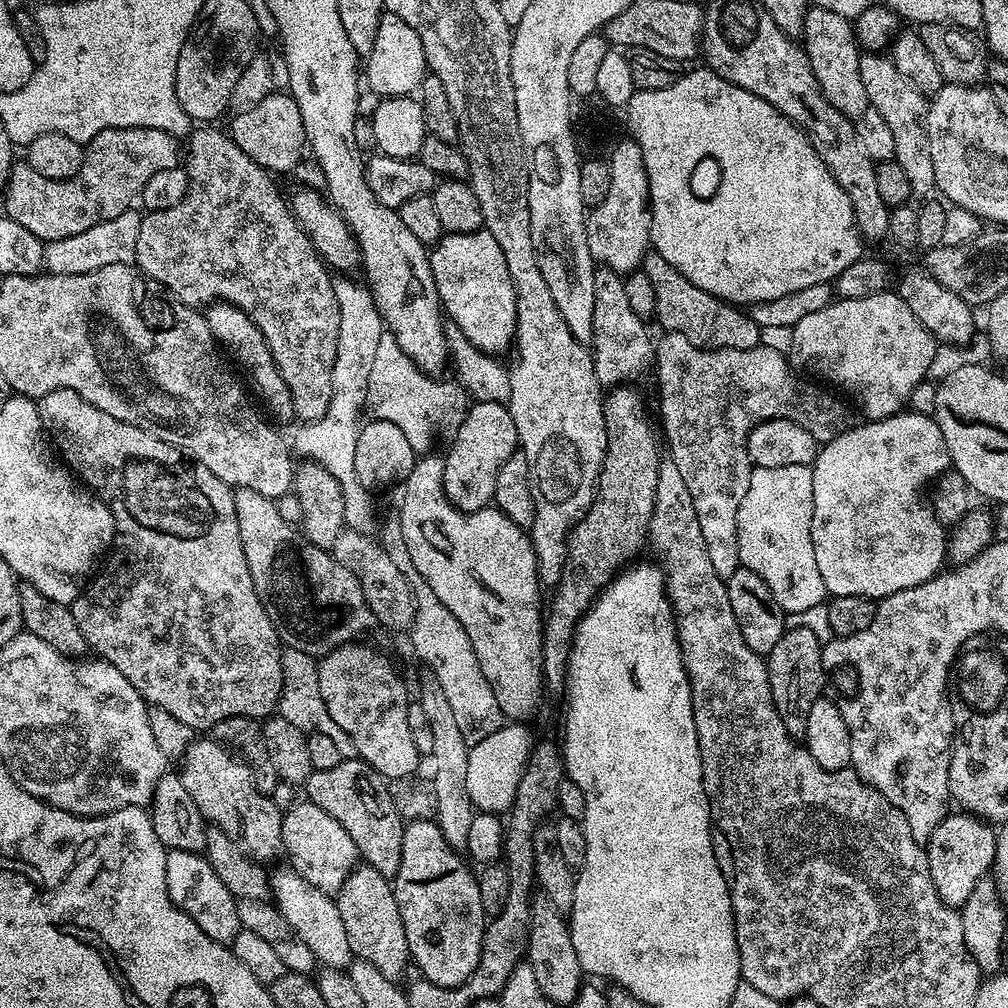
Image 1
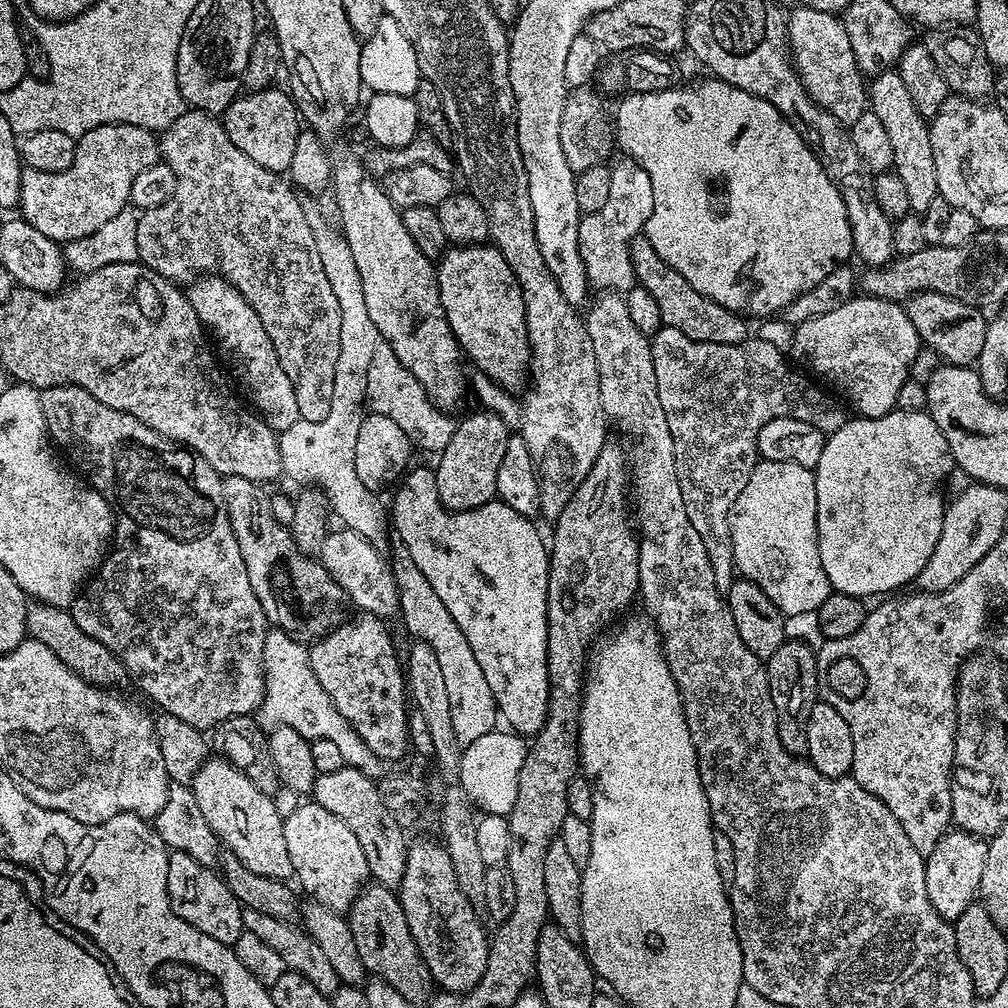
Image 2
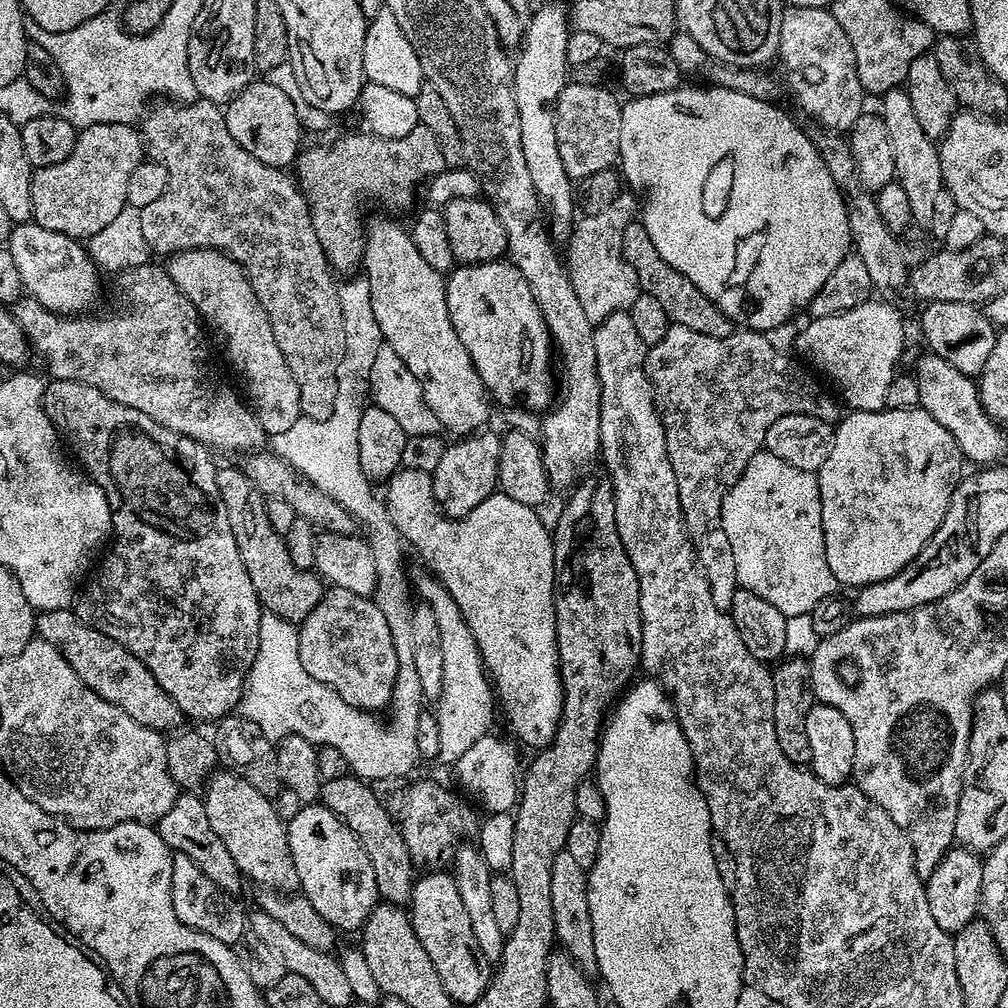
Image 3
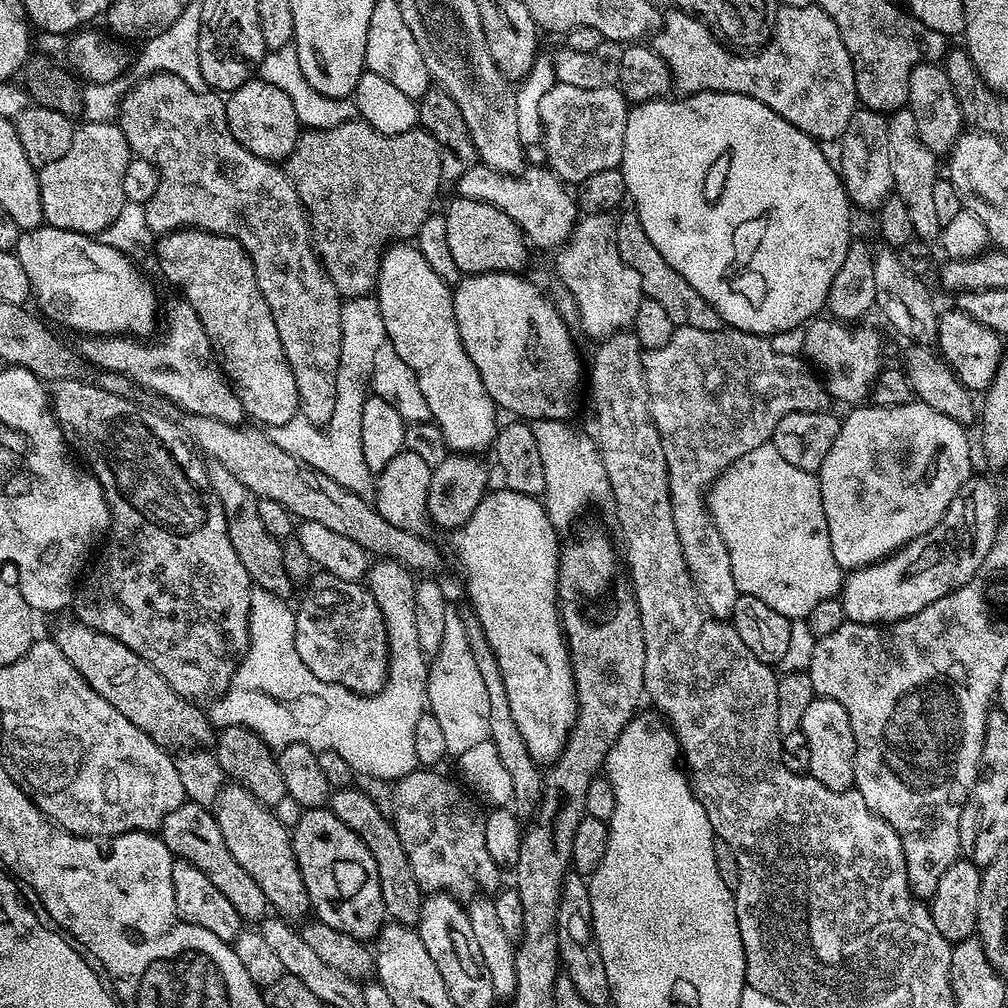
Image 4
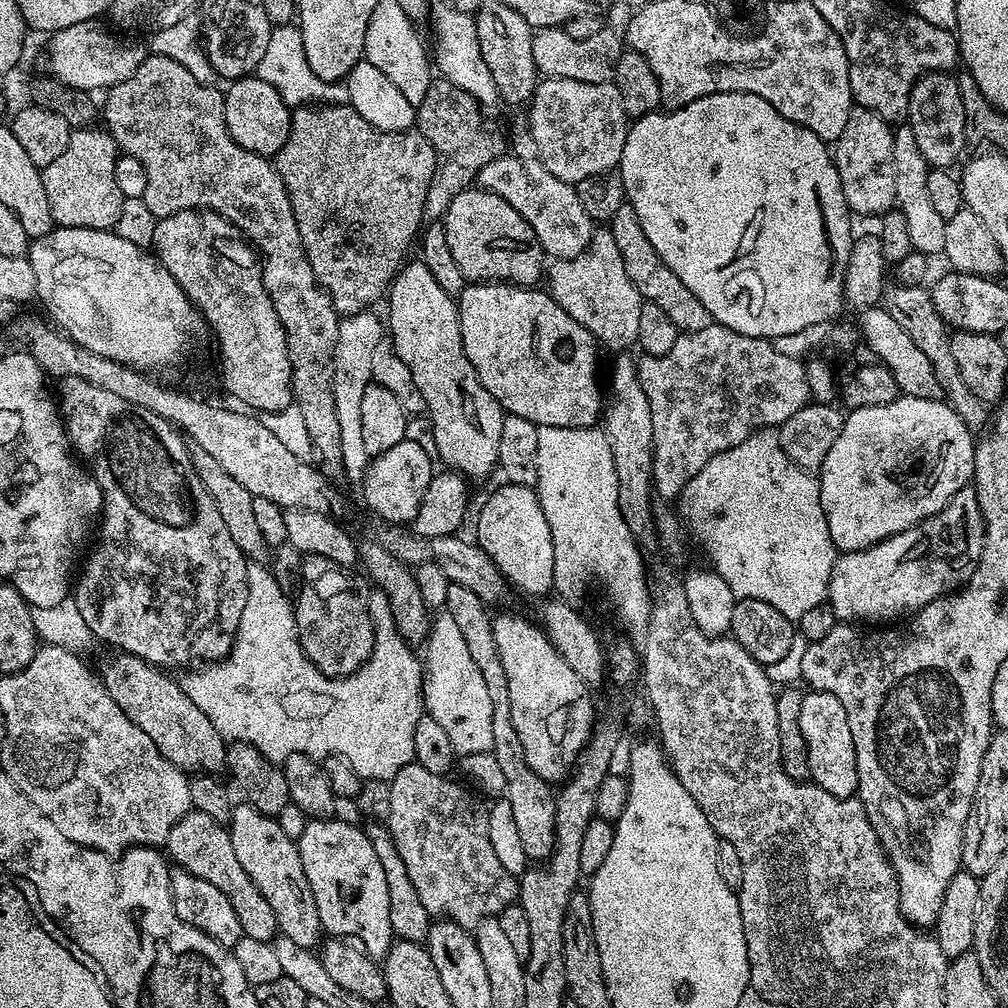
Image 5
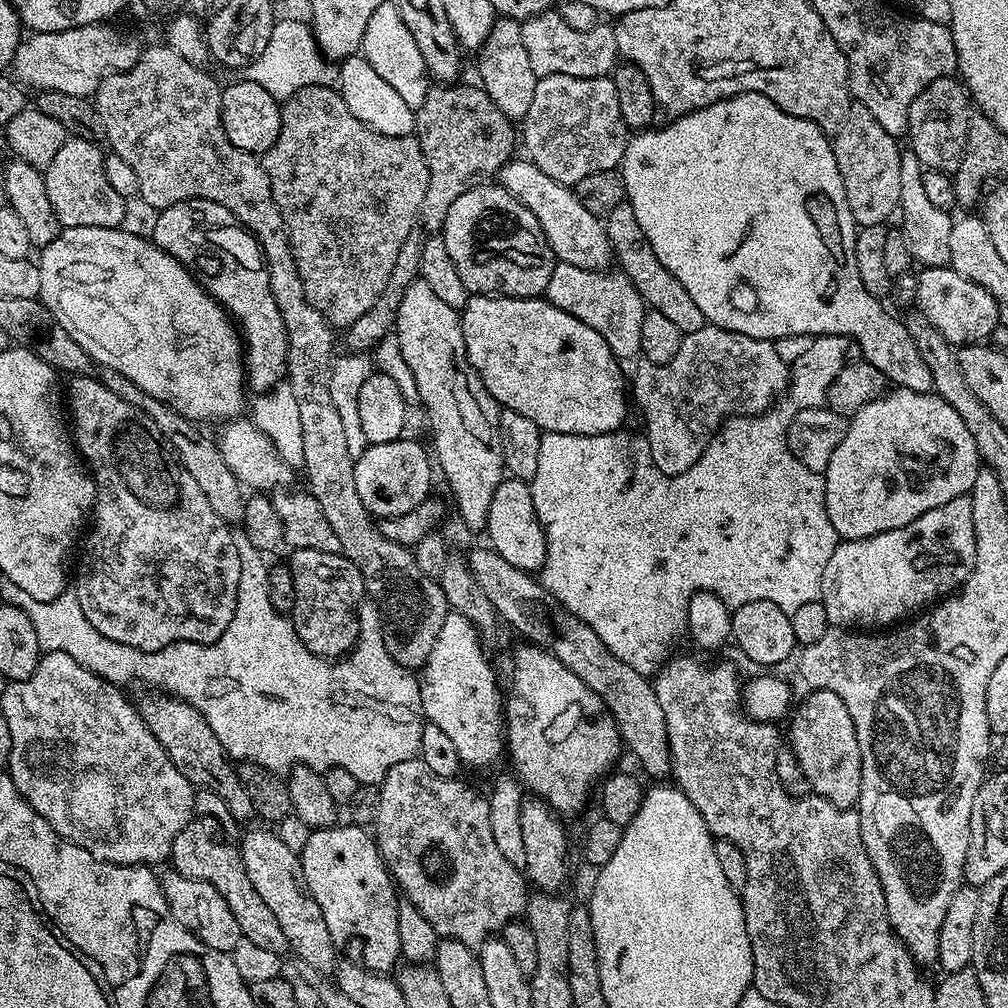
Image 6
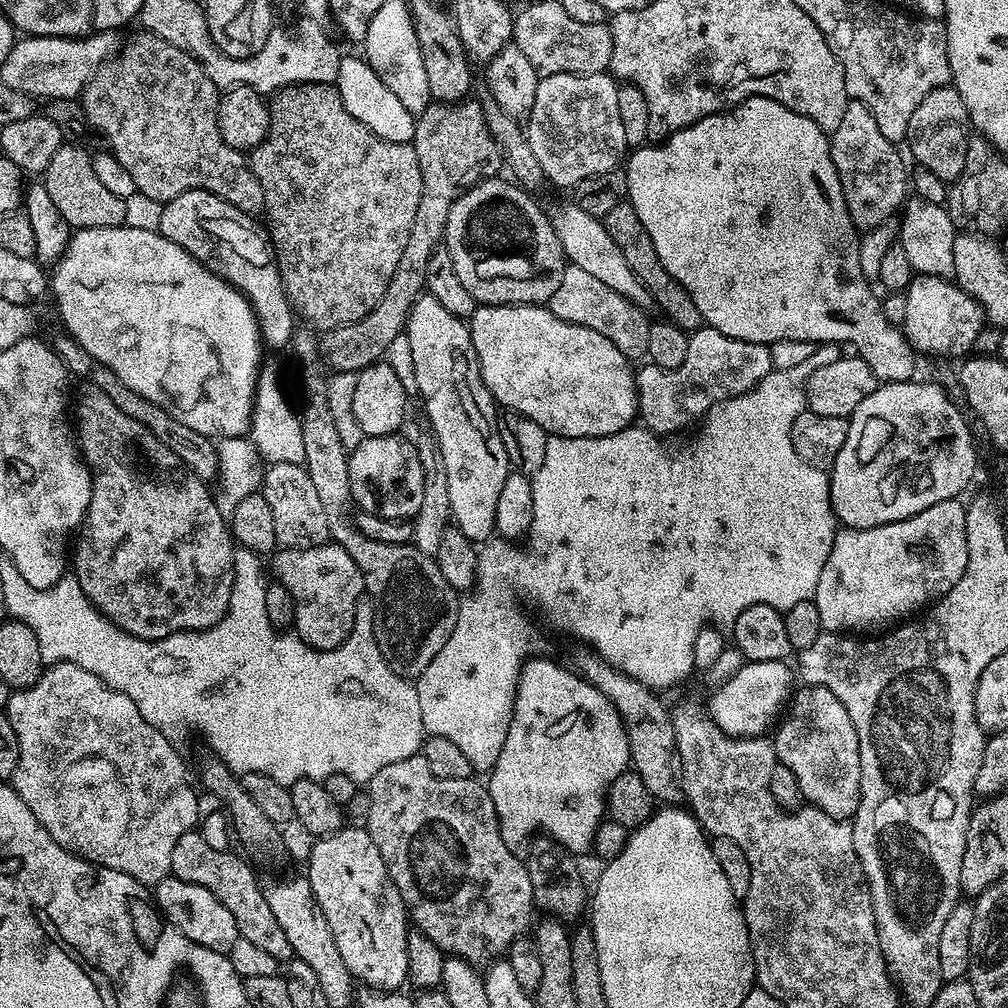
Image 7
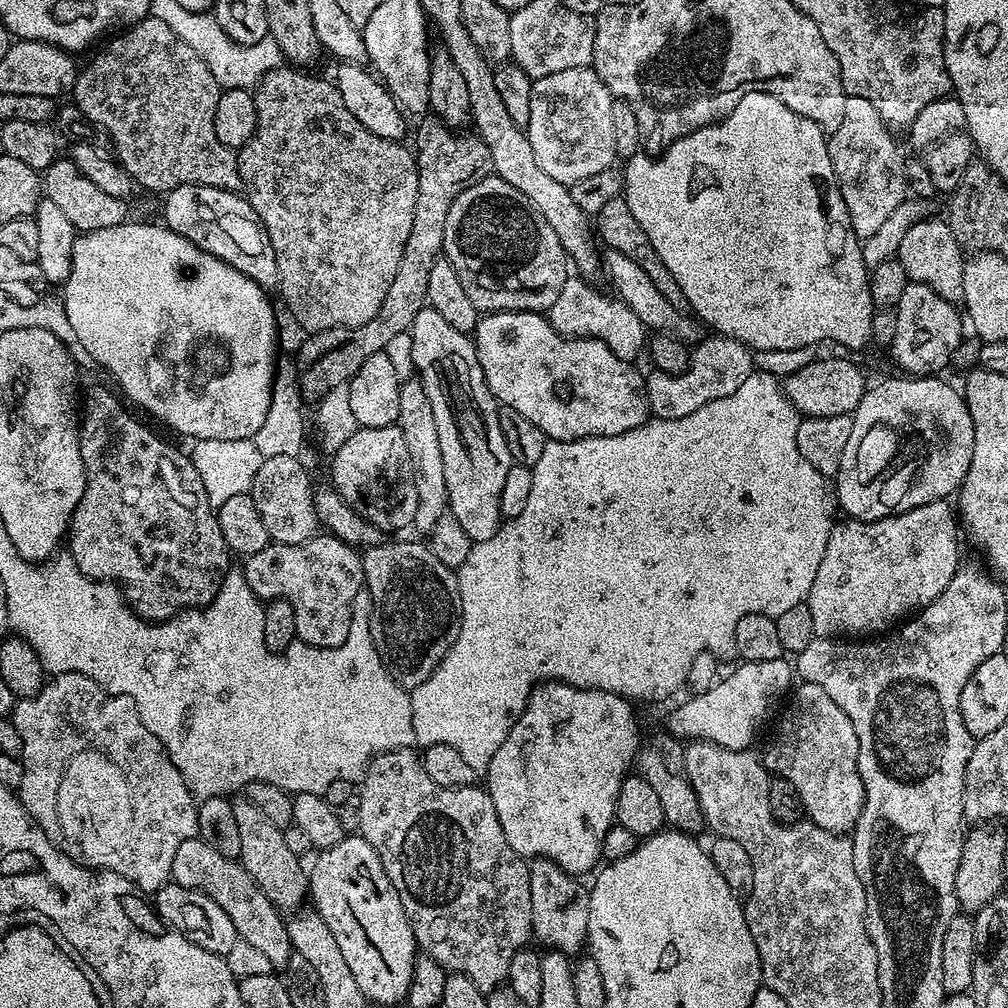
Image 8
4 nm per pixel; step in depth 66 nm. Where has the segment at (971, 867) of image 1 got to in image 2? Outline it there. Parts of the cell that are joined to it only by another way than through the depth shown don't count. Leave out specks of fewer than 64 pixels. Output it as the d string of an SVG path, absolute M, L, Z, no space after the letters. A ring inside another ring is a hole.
M959 830L949 831L940 839L938 846L934 846L934 850L927 853L924 862L926 894L942 919L955 922L977 899L987 857L987 839Z

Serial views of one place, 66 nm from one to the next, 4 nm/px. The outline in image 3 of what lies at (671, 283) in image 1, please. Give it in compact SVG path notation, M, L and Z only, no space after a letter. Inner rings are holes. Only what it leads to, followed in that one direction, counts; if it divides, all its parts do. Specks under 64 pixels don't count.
M632 219L622 230L622 254L630 266L634 266L634 274L638 274L641 292L650 294L666 309L669 321L678 326L686 326L690 330L698 330L698 334L710 334L710 338L726 338L734 331L732 320L721 308L714 306L690 278L678 274L662 254L658 254L650 234L646 234L646 226L639 219Z

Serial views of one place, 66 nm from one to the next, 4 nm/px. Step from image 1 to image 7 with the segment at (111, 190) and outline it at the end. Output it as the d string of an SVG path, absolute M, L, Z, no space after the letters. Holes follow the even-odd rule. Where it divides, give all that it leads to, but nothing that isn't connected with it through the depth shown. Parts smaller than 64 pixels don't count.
M72 142L61 144L58 154L50 158L50 166L42 174L42 183L46 186L46 194L58 206L58 214L66 218L69 228L79 230L82 228L119 228L126 218L124 197L110 194L106 186L94 174L92 156L84 153L83 147Z

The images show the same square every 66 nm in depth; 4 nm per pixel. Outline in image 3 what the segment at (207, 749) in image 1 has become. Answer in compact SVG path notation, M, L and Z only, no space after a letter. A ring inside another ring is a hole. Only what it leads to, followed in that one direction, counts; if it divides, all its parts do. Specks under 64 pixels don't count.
M217 770L208 777L202 799L210 826L214 826L226 850L230 850L230 858L234 858L241 877L249 876L256 886L270 891L295 893L299 889L298 870L294 870L294 858L290 858L288 830L269 797L258 794L246 778Z

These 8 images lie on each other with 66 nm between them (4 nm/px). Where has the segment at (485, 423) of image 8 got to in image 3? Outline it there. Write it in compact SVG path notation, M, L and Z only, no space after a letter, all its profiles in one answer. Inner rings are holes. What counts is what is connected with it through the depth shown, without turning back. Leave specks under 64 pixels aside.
M376 220L373 224L371 221L366 232L362 272L370 282L374 318L378 318L378 330L382 330L384 343L391 346L394 354L402 358L402 362L406 362L406 370L418 378L426 406L434 410L441 429L445 433L457 432L455 435L460 438L481 431L487 425L484 423L488 420L489 397L466 346L462 346L458 334L454 334L450 310L446 310L445 277L438 270L433 270L422 258L422 254L418 254L418 246L414 246L409 229L399 228L392 220Z

